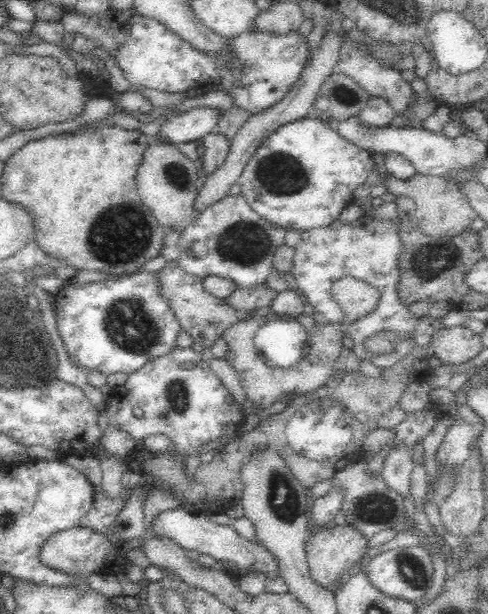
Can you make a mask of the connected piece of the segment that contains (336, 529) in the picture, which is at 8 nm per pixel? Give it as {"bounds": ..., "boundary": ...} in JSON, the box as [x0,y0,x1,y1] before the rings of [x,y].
{"bounds":[306,521,370,587],"boundary":[[[336,521],[328,527],[320,527],[312,531],[306,541],[306,553],[314,581],[320,583],[322,587],[330,587],[336,579],[346,577],[346,571],[354,567],[362,559],[362,555],[368,553],[366,551],[368,541],[370,539],[358,527],[354,527],[354,523],[346,523],[346,521]]]}

